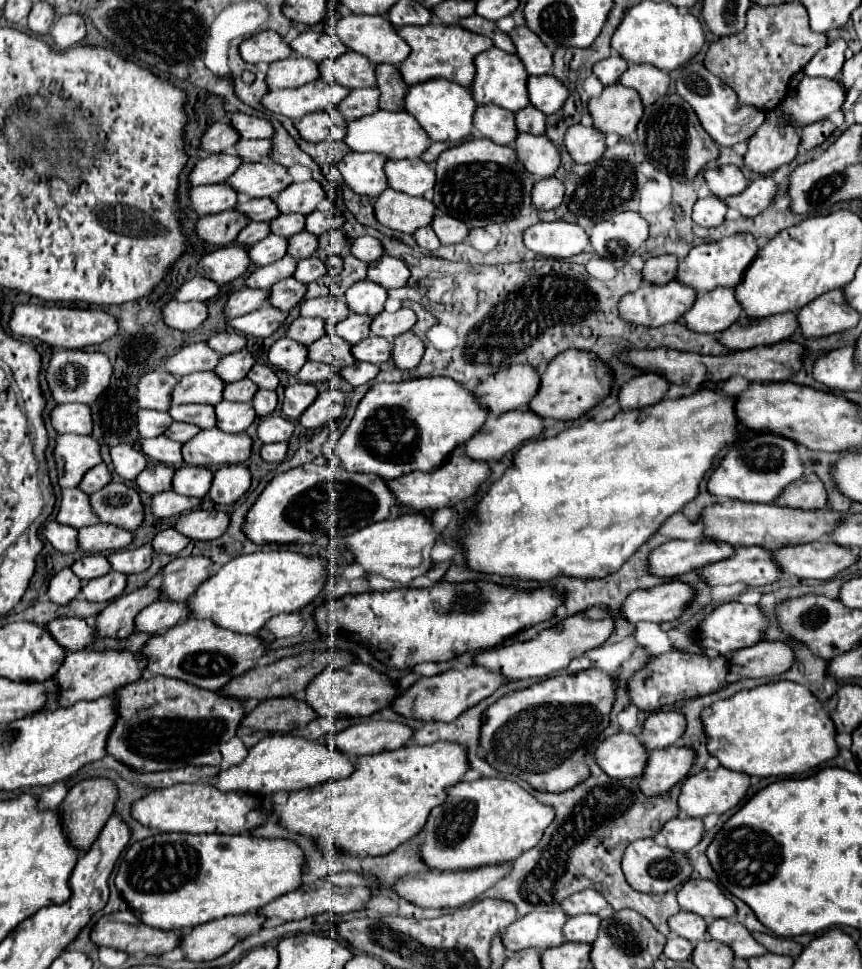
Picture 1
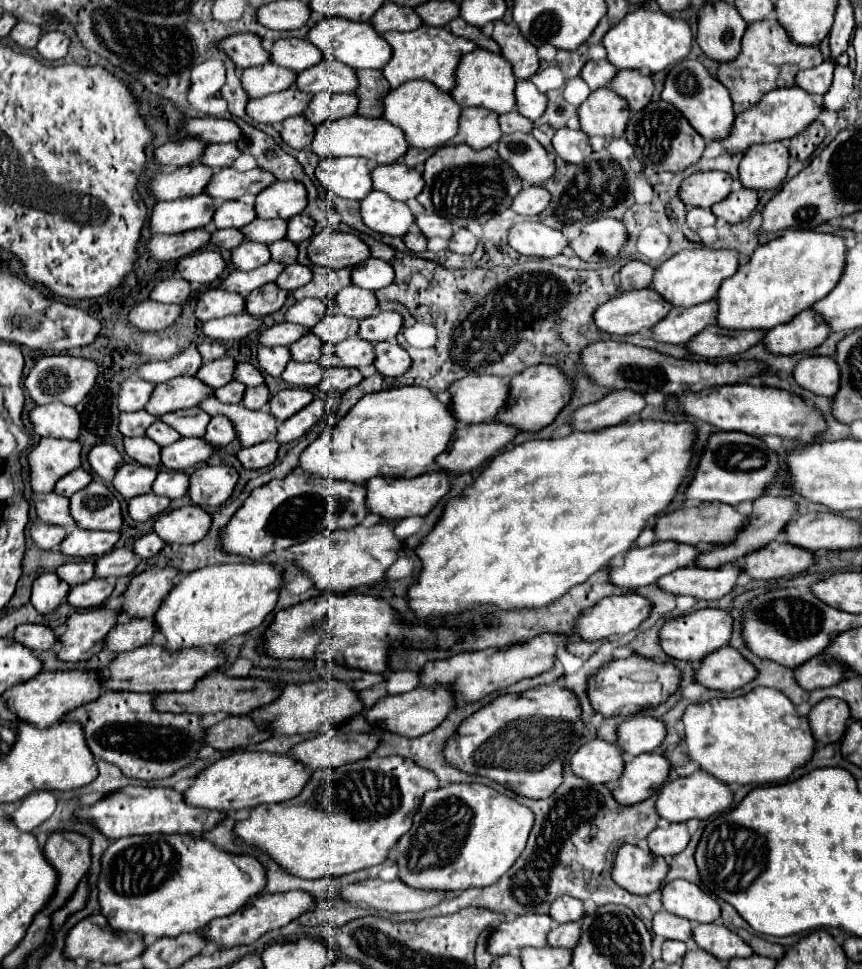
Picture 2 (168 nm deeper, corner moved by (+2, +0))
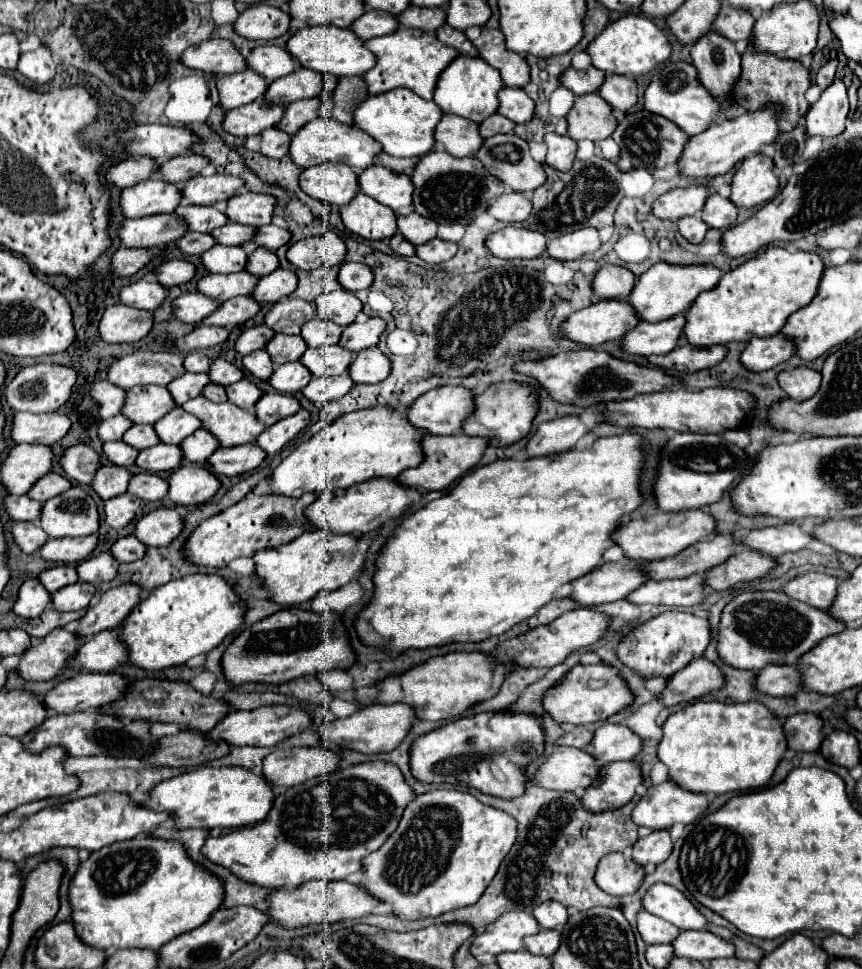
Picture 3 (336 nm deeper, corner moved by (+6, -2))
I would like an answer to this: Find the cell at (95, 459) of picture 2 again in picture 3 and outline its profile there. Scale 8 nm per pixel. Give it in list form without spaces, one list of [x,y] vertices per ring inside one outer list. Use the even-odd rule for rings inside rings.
[[[78,444],[66,450],[62,458],[64,472],[70,480],[80,484],[92,484],[92,476],[102,466],[100,456],[86,444]]]

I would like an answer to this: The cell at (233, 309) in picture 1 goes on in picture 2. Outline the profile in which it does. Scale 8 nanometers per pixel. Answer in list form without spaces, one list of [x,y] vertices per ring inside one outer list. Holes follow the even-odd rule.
[[[212,288],[200,294],[194,316],[200,322],[208,322],[212,318],[224,318],[224,316],[240,314],[240,312],[244,312],[244,298],[240,294]]]

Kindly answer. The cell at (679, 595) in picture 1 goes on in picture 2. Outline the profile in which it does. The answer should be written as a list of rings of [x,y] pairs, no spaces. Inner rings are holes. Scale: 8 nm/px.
[[[620,594],[600,600],[582,612],[574,622],[574,632],[584,642],[598,642],[614,634],[636,630],[650,614],[652,604],[638,594]]]

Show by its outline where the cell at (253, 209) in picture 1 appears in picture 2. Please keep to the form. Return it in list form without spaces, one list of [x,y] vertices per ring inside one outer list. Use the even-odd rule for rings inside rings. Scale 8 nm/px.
[[[232,200],[232,202],[222,202],[216,208],[212,224],[216,228],[240,228],[252,222],[254,218],[256,218],[256,212],[252,210],[252,206]]]

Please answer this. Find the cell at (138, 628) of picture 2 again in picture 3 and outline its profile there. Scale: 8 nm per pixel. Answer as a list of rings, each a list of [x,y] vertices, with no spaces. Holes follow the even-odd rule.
[[[122,626],[116,630],[104,630],[84,640],[84,644],[78,648],[78,654],[68,662],[68,668],[74,668],[78,662],[86,672],[112,672],[124,664],[128,652],[124,652],[124,644],[118,644],[120,628]]]

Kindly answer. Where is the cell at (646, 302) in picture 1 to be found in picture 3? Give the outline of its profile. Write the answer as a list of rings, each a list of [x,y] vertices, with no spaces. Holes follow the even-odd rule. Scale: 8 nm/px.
[[[598,300],[596,304],[574,312],[562,324],[562,330],[574,342],[580,342],[584,346],[596,346],[608,340],[620,340],[628,330],[636,328],[638,322],[640,320],[636,320],[636,312],[632,312],[632,304],[628,304],[626,300]]]

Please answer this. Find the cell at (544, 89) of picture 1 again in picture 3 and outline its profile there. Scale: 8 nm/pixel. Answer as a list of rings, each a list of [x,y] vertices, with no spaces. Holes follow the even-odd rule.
[[[502,88],[498,92],[500,108],[498,112],[516,124],[526,124],[534,116],[534,100],[522,88]]]

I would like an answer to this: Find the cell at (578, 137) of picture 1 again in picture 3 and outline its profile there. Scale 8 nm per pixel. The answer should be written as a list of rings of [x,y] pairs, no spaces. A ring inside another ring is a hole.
[[[546,134],[544,142],[548,146],[548,154],[546,154],[546,164],[550,164],[552,168],[566,172],[572,168],[574,160],[576,160],[576,142],[570,136],[560,136],[560,134]]]

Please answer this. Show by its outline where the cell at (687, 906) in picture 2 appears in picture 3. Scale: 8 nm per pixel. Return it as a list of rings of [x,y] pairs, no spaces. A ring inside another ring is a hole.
[[[654,884],[644,900],[644,910],[672,922],[680,930],[704,930],[706,918],[700,914],[700,910],[674,886],[670,884]]]

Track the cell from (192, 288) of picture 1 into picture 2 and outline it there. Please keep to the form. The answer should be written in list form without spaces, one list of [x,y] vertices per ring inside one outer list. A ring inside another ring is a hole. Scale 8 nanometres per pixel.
[[[168,278],[168,280],[160,280],[152,292],[150,292],[150,300],[154,302],[164,302],[164,304],[184,304],[188,300],[190,294],[190,284],[184,282],[182,278]]]

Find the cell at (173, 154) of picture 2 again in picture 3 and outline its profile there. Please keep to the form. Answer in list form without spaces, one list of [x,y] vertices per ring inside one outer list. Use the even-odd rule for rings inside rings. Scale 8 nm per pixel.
[[[132,156],[116,166],[112,166],[106,174],[108,182],[118,186],[118,188],[128,188],[134,186],[136,182],[148,180],[154,172],[156,172],[156,164],[154,160],[148,160],[146,156]]]

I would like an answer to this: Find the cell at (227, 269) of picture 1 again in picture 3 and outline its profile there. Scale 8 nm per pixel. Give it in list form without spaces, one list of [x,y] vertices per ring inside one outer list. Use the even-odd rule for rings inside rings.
[[[170,260],[156,268],[156,278],[166,288],[186,284],[194,278],[194,274],[196,274],[196,266],[188,260]]]

